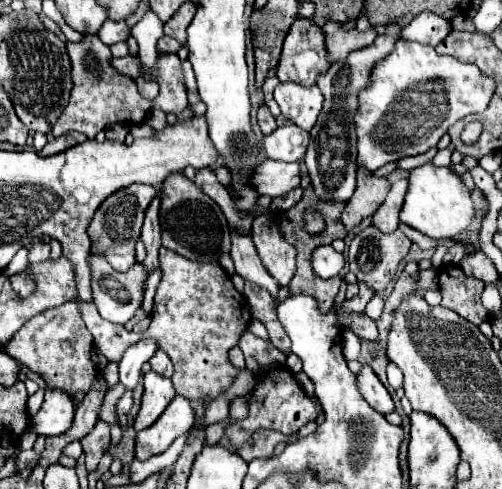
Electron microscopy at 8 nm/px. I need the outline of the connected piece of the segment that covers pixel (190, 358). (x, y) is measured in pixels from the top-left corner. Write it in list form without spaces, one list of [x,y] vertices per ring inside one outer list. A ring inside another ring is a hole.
[[[161,248],[159,266],[163,278],[155,294],[151,324],[145,336],[155,338],[159,348],[169,354],[175,366],[171,380],[177,394],[189,400],[215,400],[225,388],[231,388],[241,372],[229,362],[229,350],[237,346],[251,320],[247,298],[235,290],[229,274],[217,262],[191,262],[173,250]]]

